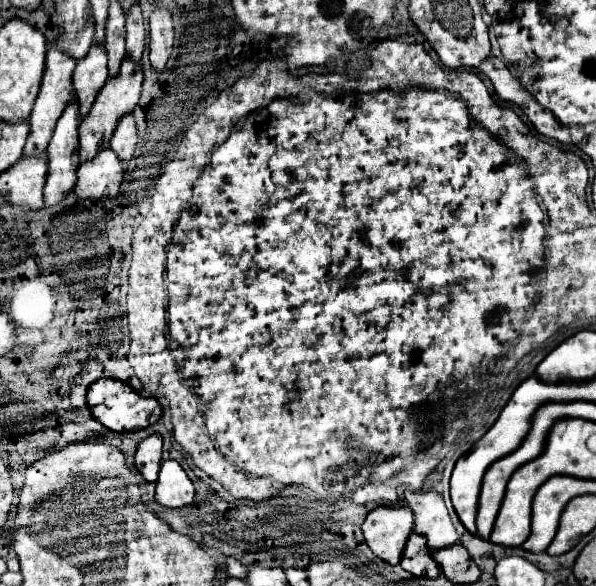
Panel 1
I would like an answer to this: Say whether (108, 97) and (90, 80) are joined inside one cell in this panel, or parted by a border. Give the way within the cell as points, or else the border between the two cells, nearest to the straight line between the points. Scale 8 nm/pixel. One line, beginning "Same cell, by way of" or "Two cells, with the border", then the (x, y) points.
Two cells, with the border (81, 118), (84, 118), (92, 110), (94, 101), (96, 100), (98, 93), (101, 91), (101, 88), (104, 87), (106, 81), (109, 78)

